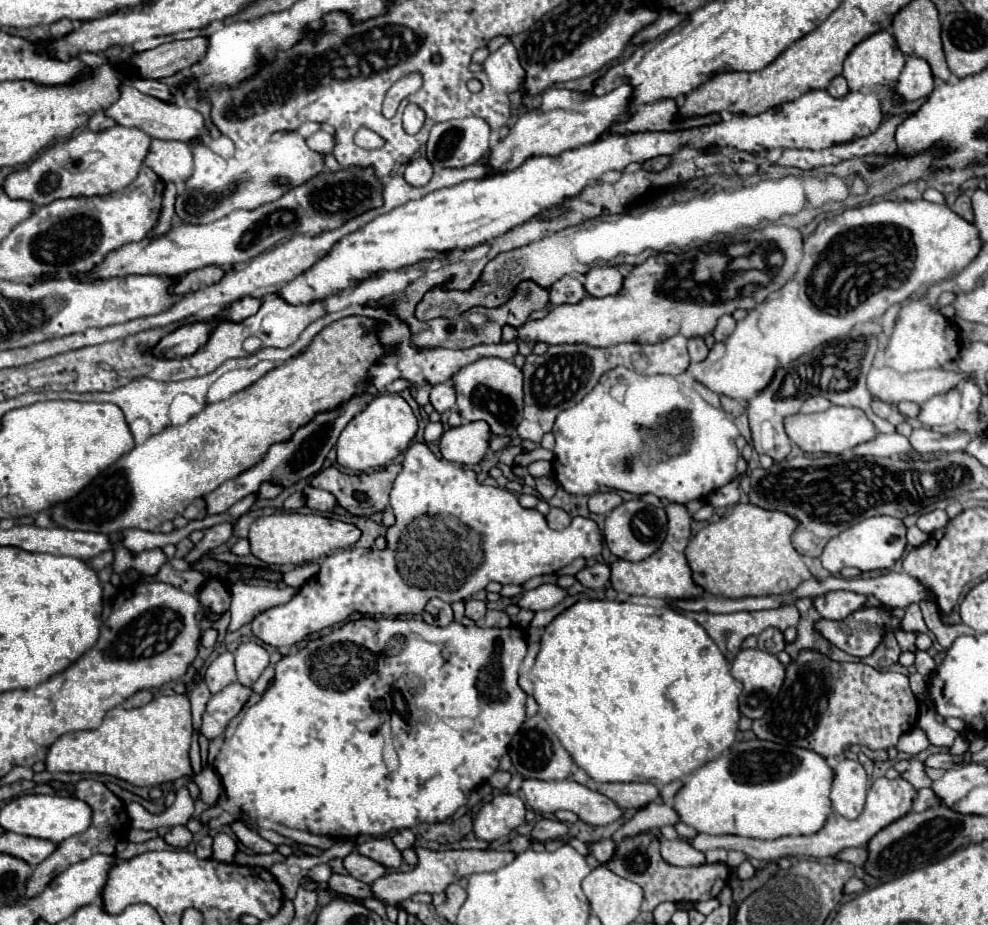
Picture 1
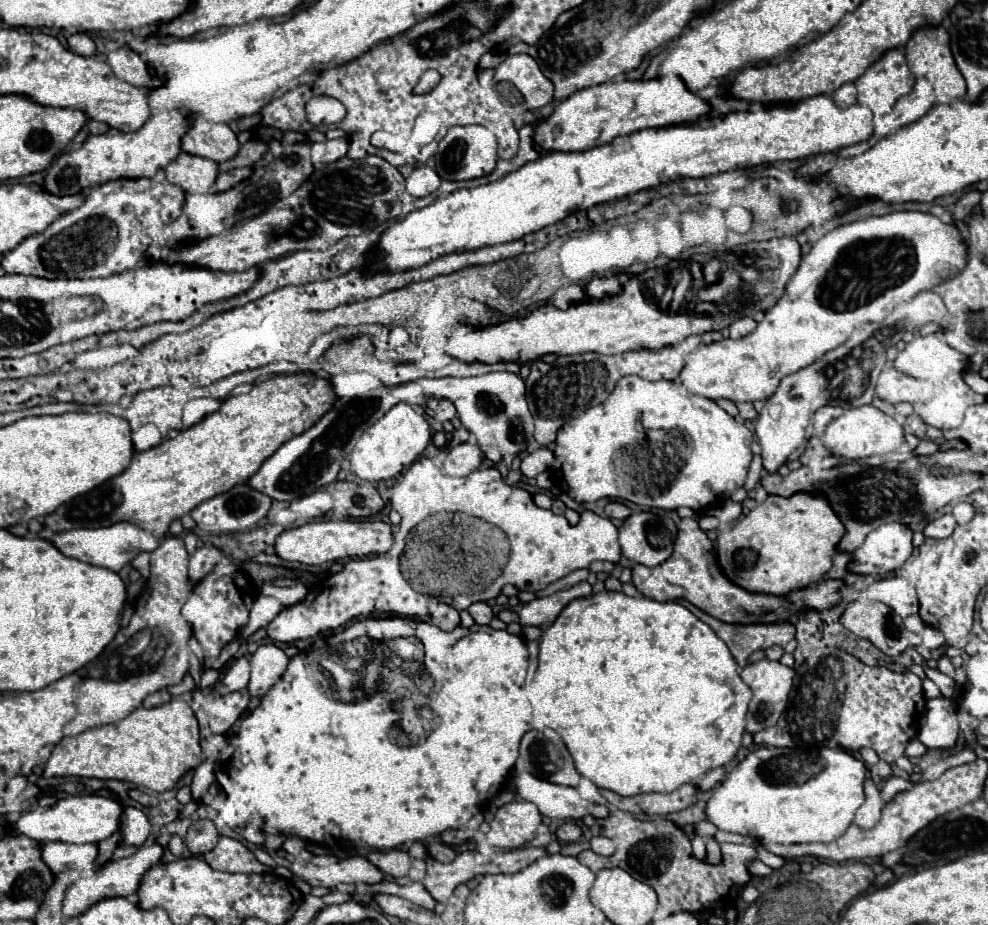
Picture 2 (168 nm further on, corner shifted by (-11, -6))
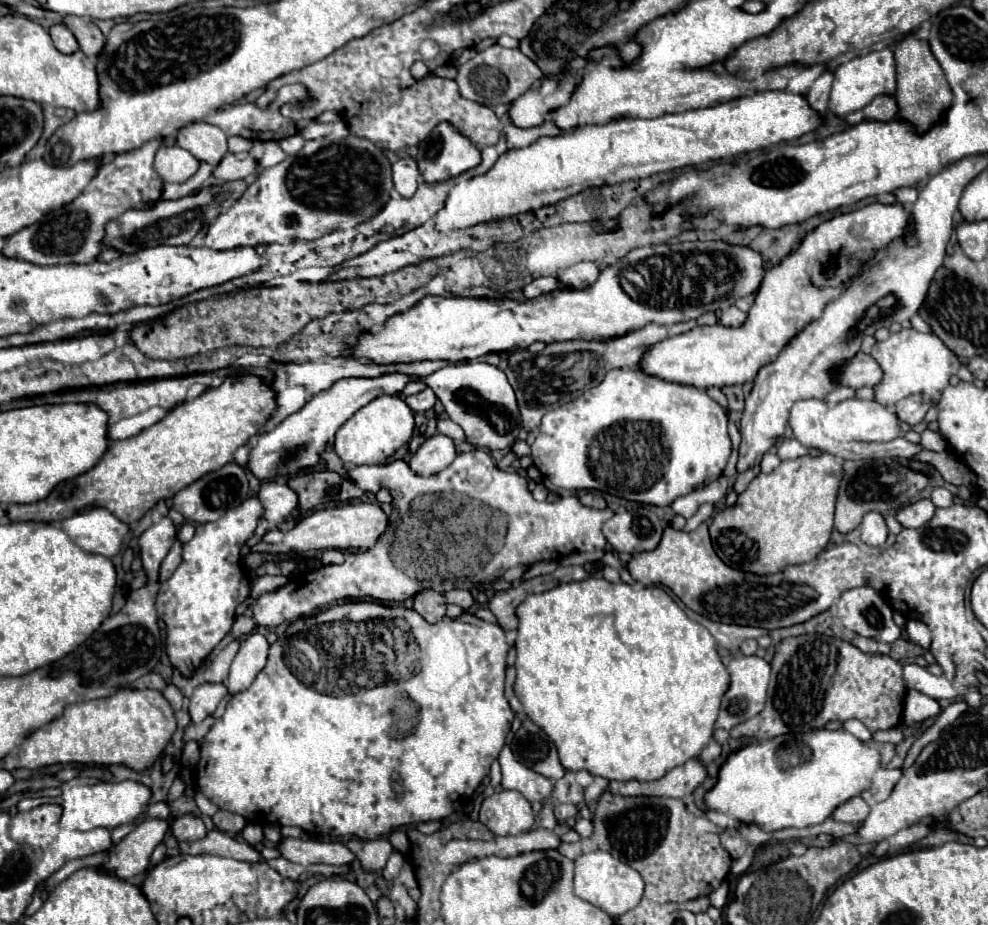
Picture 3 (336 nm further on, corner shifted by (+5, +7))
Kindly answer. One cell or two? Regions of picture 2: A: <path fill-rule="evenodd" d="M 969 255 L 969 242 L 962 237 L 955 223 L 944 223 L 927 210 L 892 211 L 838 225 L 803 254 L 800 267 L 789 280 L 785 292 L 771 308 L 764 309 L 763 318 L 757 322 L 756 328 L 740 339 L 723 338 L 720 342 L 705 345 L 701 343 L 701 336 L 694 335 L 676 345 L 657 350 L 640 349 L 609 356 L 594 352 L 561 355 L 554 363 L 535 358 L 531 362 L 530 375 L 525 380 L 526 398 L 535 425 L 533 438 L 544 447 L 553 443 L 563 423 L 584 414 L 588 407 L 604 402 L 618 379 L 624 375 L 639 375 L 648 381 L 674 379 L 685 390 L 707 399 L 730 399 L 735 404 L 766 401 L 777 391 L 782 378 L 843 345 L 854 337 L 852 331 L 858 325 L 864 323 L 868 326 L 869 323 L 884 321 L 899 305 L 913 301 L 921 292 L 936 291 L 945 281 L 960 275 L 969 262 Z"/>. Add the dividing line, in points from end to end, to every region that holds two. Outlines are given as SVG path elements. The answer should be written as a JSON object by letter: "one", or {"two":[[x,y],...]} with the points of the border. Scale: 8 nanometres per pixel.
{"A":{"two":[[701,344],[697,345],[684,359],[678,380]]}}

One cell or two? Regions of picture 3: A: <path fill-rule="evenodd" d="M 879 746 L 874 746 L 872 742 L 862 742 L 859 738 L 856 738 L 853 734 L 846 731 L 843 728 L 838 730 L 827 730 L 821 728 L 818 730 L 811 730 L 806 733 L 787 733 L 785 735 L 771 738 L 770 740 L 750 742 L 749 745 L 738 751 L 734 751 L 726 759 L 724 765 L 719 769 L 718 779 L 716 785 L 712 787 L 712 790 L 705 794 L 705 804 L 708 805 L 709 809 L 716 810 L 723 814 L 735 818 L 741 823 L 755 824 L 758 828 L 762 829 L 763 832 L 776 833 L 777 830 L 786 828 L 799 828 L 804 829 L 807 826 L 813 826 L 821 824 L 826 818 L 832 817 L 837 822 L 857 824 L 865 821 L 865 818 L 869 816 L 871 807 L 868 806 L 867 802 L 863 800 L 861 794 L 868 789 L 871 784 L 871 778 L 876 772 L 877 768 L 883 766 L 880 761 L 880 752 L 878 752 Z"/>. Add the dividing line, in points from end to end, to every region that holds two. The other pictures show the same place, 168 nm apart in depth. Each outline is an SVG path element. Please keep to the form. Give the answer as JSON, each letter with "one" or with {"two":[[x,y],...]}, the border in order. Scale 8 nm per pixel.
{"A":{"two":[[860,796],[850,797],[838,805],[831,812],[831,816]]}}

